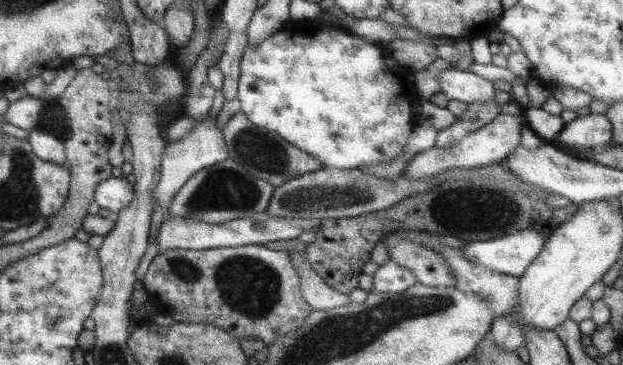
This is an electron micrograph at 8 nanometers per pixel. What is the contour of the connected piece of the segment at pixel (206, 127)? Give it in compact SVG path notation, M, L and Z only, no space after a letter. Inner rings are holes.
M209 116L202 119L200 124L181 140L165 144L160 181L153 193L153 202L160 203L161 213L165 213L176 192L188 179L191 179L192 175L209 165L220 163L229 158L229 151L222 129L218 129L216 120L212 120Z

